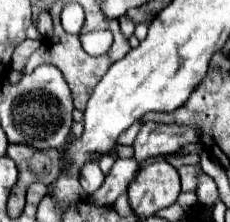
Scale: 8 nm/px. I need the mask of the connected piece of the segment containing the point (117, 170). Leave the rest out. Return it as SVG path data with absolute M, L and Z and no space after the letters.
M118 158L118 160L114 162L110 174L106 176L104 184L100 186L100 190L90 196L90 202L98 204L98 206L114 204L116 198L118 198L120 194L124 194L126 188L128 188L128 184L134 180L138 168L140 168L140 164L134 162L134 158L130 158L130 160Z

